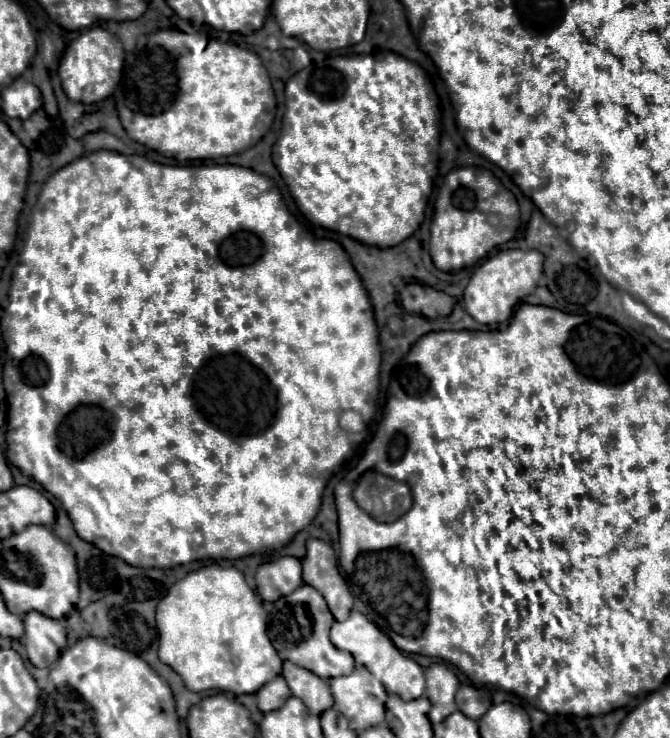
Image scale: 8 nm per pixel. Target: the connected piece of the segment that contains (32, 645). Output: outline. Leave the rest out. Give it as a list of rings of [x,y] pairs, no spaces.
[[[30,611],[24,617],[24,645],[32,665],[52,667],[54,661],[59,658],[67,645],[67,635],[62,629],[64,620],[50,619],[38,611]]]

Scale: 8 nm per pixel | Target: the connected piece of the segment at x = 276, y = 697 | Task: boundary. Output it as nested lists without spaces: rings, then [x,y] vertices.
[[[282,675],[274,677],[272,681],[268,681],[258,693],[258,709],[262,713],[268,713],[268,711],[274,711],[274,709],[280,709],[280,705],[284,705],[284,701],[290,697],[290,689],[284,681]]]

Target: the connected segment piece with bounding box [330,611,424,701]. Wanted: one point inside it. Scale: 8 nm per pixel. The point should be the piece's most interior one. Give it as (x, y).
(400, 675)

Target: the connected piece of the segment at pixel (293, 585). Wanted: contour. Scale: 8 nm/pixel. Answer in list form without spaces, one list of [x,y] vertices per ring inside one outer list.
[[[280,557],[256,571],[256,587],[264,601],[278,601],[302,585],[302,565],[296,557]]]

